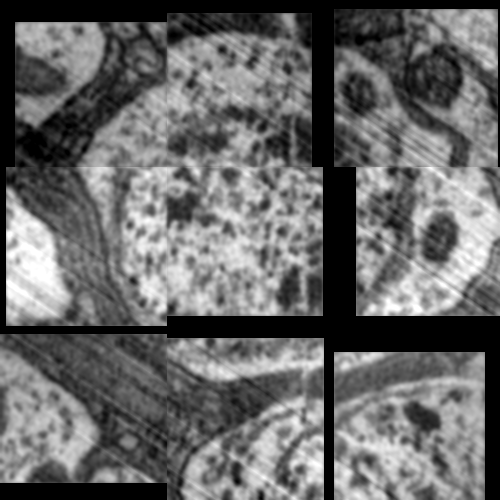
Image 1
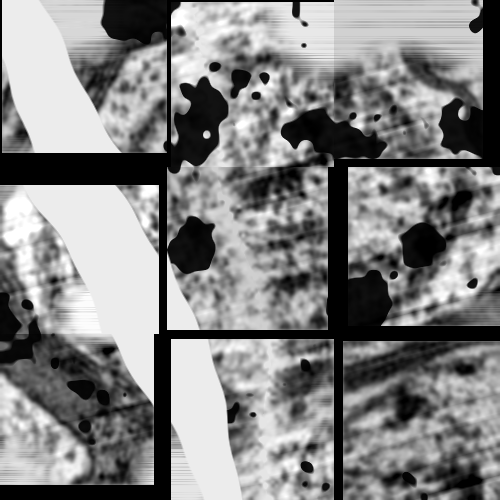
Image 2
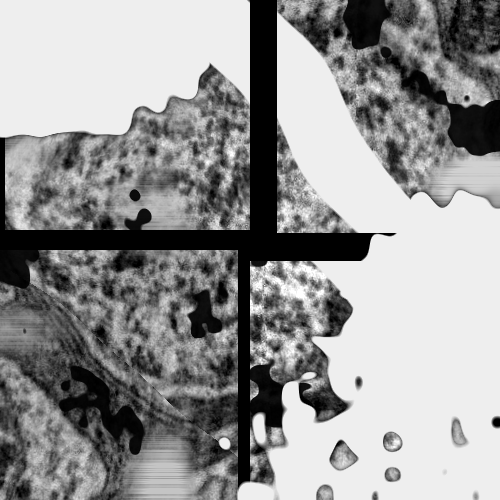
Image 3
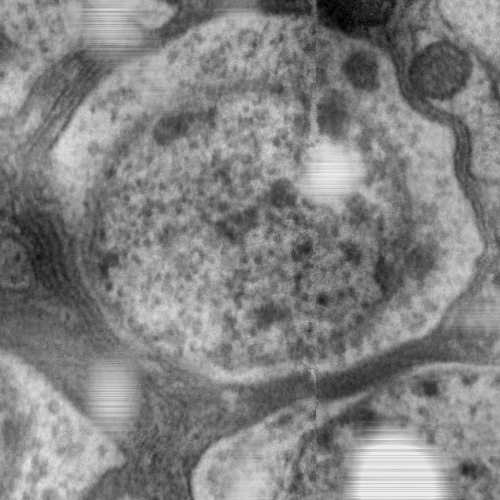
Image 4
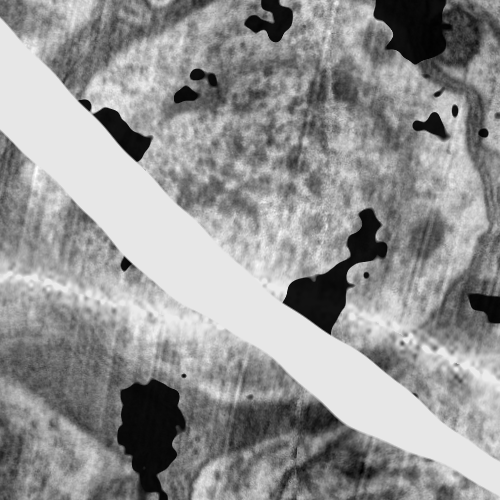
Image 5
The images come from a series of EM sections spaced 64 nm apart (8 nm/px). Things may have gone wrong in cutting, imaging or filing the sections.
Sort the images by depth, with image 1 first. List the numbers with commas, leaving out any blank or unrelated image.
1, 5, 4, 2, 3

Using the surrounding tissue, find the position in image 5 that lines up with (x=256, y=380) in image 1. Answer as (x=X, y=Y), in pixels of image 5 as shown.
(x=256, y=403)

